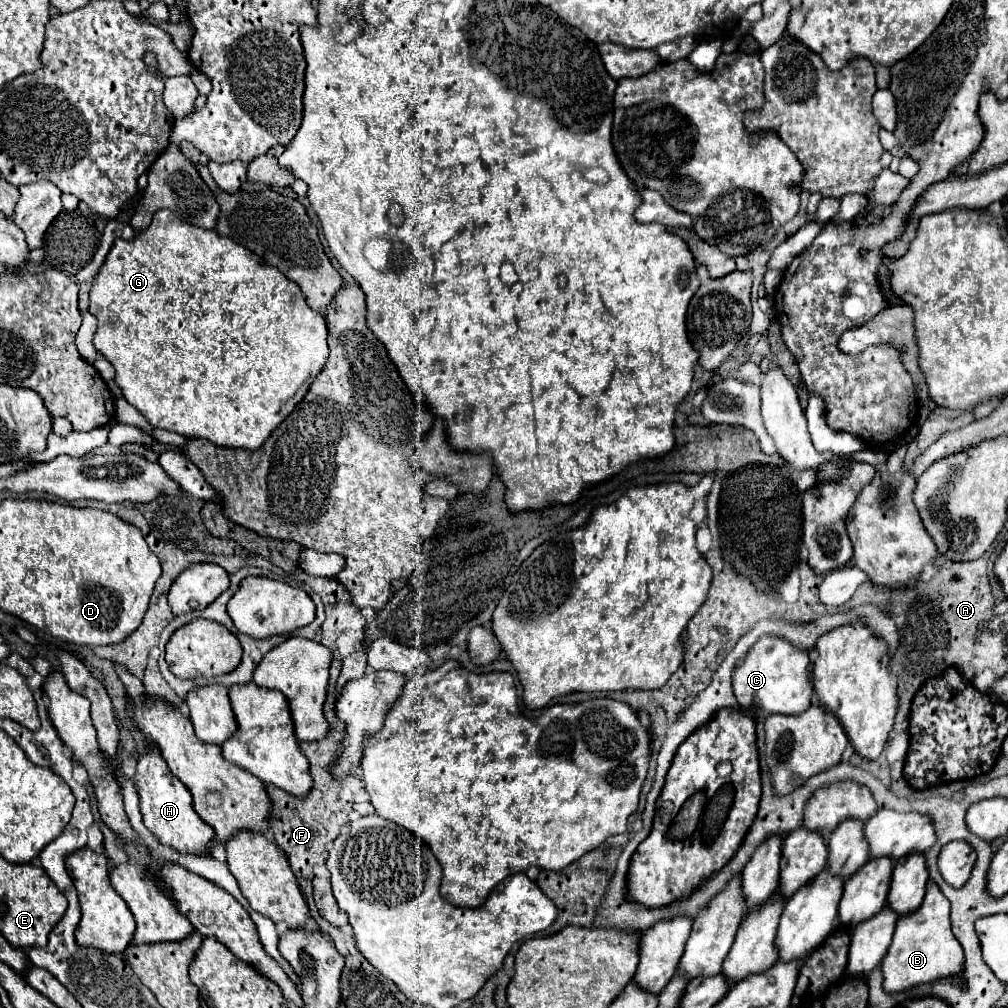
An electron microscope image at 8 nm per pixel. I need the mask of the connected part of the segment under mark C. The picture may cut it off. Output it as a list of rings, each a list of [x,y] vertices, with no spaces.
[[[776,634],[762,636],[744,656],[744,660],[734,668],[732,686],[738,704],[746,710],[756,710],[764,716],[768,714],[796,716],[804,712],[812,704],[814,696],[808,666],[810,666],[808,650],[796,648],[794,644]]]

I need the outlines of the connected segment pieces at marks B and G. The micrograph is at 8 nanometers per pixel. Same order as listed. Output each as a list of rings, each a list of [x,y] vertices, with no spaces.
[[[930,880],[922,906],[914,910],[914,914],[902,914],[902,918],[898,920],[892,944],[886,952],[886,958],[882,960],[884,990],[900,992],[920,982],[932,982],[936,978],[946,976],[960,976],[964,968],[962,958],[964,950],[950,928],[950,902]]]
[[[158,210],[152,216],[148,230],[138,232],[132,240],[116,240],[108,252],[100,272],[94,278],[90,290],[90,312],[96,316],[98,325],[92,344],[96,350],[114,366],[114,382],[122,390],[124,398],[136,406],[152,426],[178,432],[186,438],[204,438],[216,446],[226,448],[246,448],[256,450],[272,434],[272,430],[294,410],[294,406],[306,396],[316,374],[322,370],[328,358],[326,342],[326,320],[322,314],[312,310],[296,282],[290,282],[276,266],[268,266],[254,252],[240,246],[238,242],[216,234],[216,230],[206,230],[194,224],[188,224],[174,216],[170,210]]]

